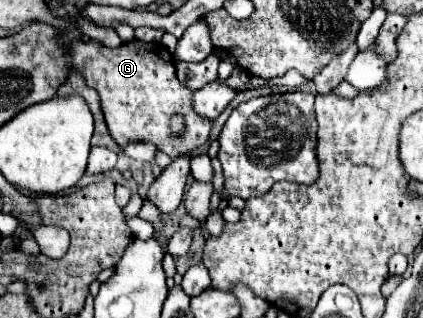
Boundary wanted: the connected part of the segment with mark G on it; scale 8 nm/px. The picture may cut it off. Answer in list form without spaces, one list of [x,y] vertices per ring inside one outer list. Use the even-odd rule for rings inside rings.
[[[79,40],[73,42],[71,60],[75,68],[83,72],[87,84],[99,92],[109,134],[121,148],[127,142],[151,142],[175,158],[207,144],[213,120],[205,120],[205,116],[193,112],[193,92],[177,80],[173,56],[161,42],[147,44],[133,40],[109,50],[95,40]],[[173,116],[185,118],[183,132],[171,130],[169,122]]]

